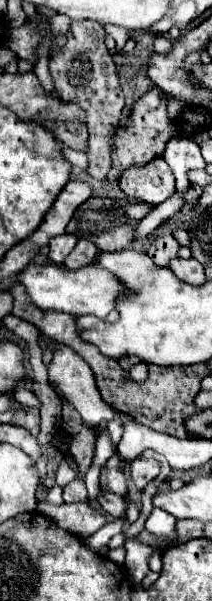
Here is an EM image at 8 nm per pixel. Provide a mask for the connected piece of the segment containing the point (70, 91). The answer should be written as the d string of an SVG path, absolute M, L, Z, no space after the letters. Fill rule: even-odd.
M73 21L67 33L67 45L49 59L49 71L53 75L55 93L59 93L63 101L75 101L75 105L85 111L85 125L89 131L85 151L89 157L89 167L85 171L93 179L103 181L107 177L107 169L111 167L111 135L115 133L115 125L119 123L125 105L115 63L105 47L103 25L97 21Z

